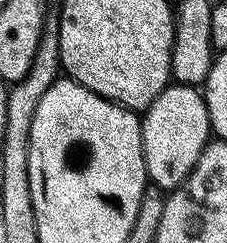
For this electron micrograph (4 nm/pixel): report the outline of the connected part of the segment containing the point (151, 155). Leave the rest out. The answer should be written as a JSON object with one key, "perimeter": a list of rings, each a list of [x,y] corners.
{"perimeter":[[[171,84],[165,88],[142,115],[145,173],[152,185],[154,182],[165,192],[177,188],[202,159],[208,136],[211,124],[204,95],[197,88],[185,85]]]}

